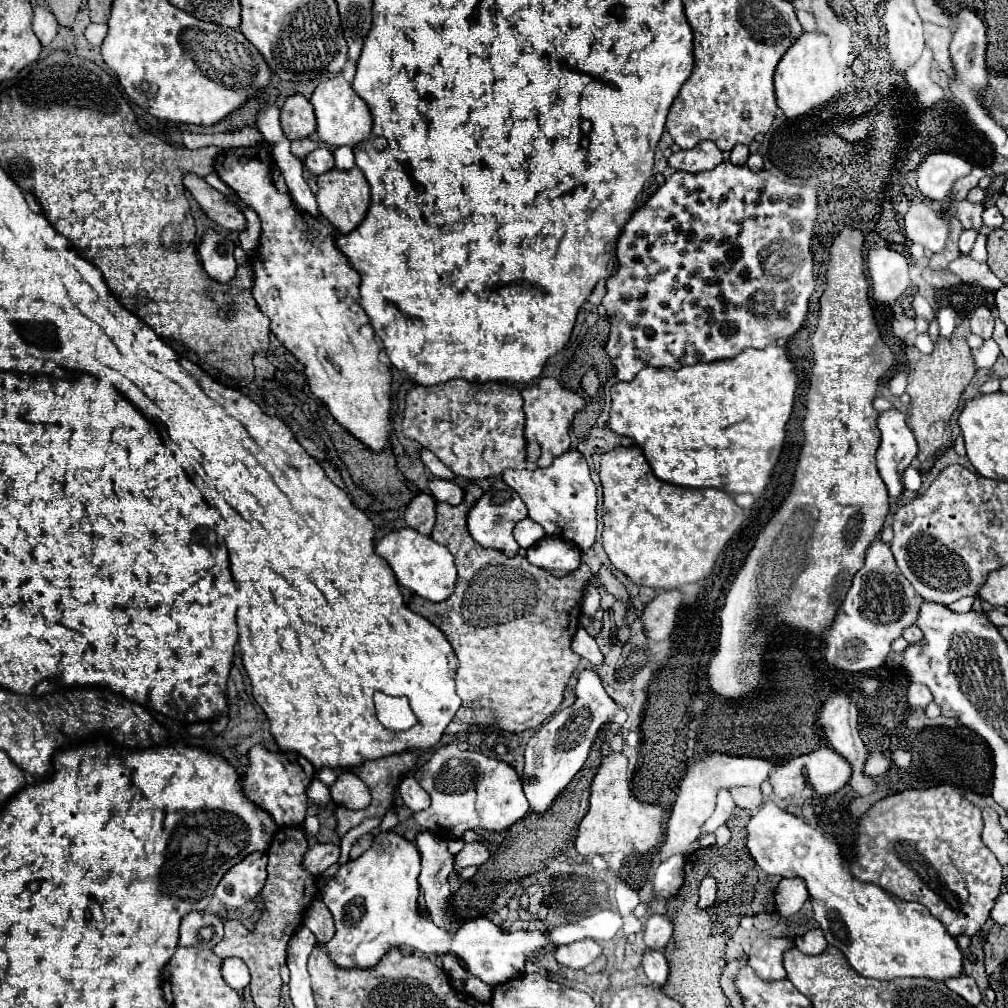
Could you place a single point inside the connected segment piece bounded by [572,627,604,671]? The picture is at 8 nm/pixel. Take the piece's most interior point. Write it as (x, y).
(584, 645)

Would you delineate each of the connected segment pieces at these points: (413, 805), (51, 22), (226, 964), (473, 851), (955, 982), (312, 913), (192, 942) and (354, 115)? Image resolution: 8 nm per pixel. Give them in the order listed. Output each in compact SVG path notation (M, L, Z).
M412 775L404 777L404 781L400 783L398 789L400 789L400 797L402 797L404 805L412 813L420 813L420 811L430 807L430 795L416 783L416 779Z
M42 5L34 7L32 25L34 25L34 33L36 33L36 37L40 39L42 45L48 45L58 31L58 23L56 23L52 11L48 7L42 7Z
M236 957L224 959L220 973L222 973L224 983L236 991L242 991L250 983L250 971L246 963L242 963L242 959L236 959Z
M466 843L464 849L456 855L456 863L460 867L468 865L482 865L488 859L488 849L480 843Z
M958 975L958 977L950 977L944 981L944 985L950 989L950 991L956 991L960 997L964 997L968 1003L972 1005L978 1005L982 1001L982 993L980 989L976 987L974 979L968 977L968 975Z
M314 901L306 915L304 915L304 925L316 935L318 943L326 943L332 939L334 935L334 923L332 923L332 915L328 911L328 907L322 901Z
M192 911L182 919L180 925L180 947L198 947L212 949L224 937L222 919L210 911L196 913Z
M334 75L334 77L322 81L314 89L310 103L314 105L314 113L316 113L316 123L318 123L316 133L318 133L320 141L324 141L326 145L354 147L356 143L364 141L372 131L372 113L368 109L368 105L358 97L358 93L352 89L352 85L342 75Z

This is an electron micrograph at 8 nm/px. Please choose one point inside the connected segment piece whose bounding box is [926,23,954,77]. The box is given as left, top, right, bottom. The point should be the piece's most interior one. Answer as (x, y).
(938, 38)

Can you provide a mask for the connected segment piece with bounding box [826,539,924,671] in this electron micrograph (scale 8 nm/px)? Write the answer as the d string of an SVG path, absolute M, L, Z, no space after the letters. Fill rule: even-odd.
M876 539L866 551L864 567L854 575L854 583L826 631L826 661L844 671L866 671L880 667L894 639L916 623L918 603L924 599L912 589L908 579L894 563L890 545Z

